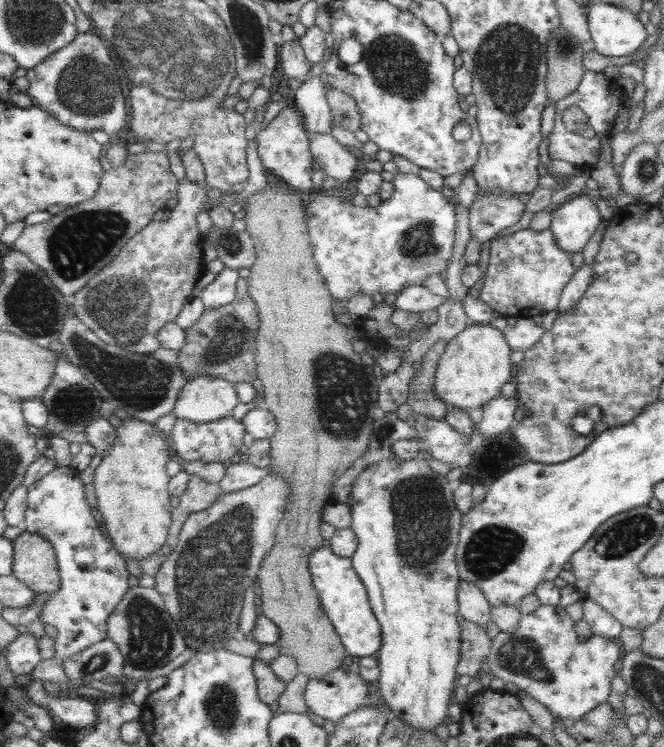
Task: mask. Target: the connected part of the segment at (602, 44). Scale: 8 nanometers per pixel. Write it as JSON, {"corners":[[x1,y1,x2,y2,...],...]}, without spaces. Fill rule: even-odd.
{"corners":[[593,2,585,18,594,50,605,56,632,54,648,35,642,15,609,3]]}

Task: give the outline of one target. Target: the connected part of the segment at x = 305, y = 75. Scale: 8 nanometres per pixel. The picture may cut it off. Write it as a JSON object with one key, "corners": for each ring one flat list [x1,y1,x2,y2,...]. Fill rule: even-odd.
{"corners":[[298,40,280,43,280,45,280,71,291,79,299,79,303,84,309,77,312,77,312,62,307,58,305,49]]}

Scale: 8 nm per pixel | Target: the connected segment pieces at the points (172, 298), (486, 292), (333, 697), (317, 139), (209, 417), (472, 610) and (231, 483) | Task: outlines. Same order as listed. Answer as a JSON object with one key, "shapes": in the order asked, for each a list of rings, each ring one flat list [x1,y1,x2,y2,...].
{"shapes":[[[189,177,180,181,178,205,171,210,171,216,164,221,151,221,139,234,132,236,127,245,101,272,88,282,85,289,71,298,71,311,91,327,105,342,119,345,136,353,152,353,162,348,158,338,160,330,170,322,175,322,187,302,191,302,193,292,205,268,203,256,203,236,197,225,197,214,205,211,207,191]],[[520,229,493,239,489,248,490,258,484,283,471,290,473,294,510,321,542,316,550,310,556,310,560,294,574,270,571,254,556,245,551,230]],[[335,669,321,678,310,679,306,688,308,710,335,724,363,708,374,689,349,670]],[[309,132,312,155,325,176,338,180,341,189,353,180,359,160,332,134]],[[201,376,183,386,173,415,191,422,215,422,232,417,239,404,236,385,223,378]],[[461,579,459,600,460,616,463,618,485,627,492,620,493,606,476,584]],[[247,461,231,464,223,480,218,483,223,493,237,492,259,484,270,475,269,467,259,467]]]}

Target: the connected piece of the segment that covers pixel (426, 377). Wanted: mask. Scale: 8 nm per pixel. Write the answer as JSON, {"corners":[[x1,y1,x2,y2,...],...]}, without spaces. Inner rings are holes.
{"corners":[[440,340,431,345,428,353,421,361,421,367,410,383,410,396,407,406,415,414,423,414,436,419,445,420,449,411,449,404,437,395,437,376,440,358,446,351,447,342]]}

